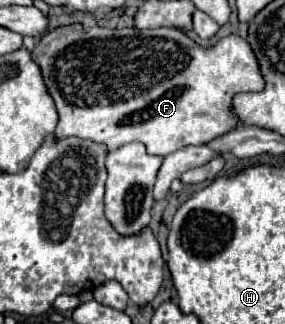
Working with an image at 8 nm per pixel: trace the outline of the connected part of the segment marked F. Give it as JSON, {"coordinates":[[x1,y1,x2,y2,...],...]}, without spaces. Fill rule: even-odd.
{"coordinates":[[70,24,42,36,32,50,32,60,40,66,44,84,60,116,54,130,56,140,78,136,106,144,108,152,136,140,146,146,148,154,164,158,168,152,176,152,184,146,206,144,236,128,236,120,232,120,232,112,228,112,228,100,232,100,236,92,260,92,260,88,264,88,264,80,256,68,256,56,252,56,252,48,246,40,226,36,216,46,202,48,176,28,110,30]]}

